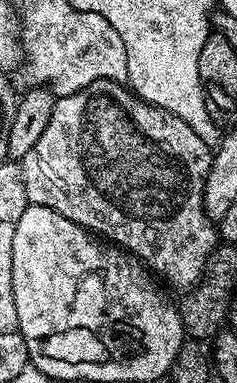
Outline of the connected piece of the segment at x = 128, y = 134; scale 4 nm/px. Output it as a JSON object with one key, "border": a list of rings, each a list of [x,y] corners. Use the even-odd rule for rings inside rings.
{"border":[[[100,81],[91,83],[83,90],[75,91],[71,95],[56,98],[55,108],[51,110],[49,125],[45,125],[45,133],[41,133],[41,137],[37,137],[37,145],[33,145],[33,149],[29,149],[29,153],[23,155],[21,166],[28,204],[45,205],[49,209],[61,213],[61,217],[81,225],[86,231],[98,233],[104,240],[110,241],[114,246],[122,247],[124,251],[134,255],[160,280],[168,279],[175,287],[190,289],[202,279],[205,261],[211,258],[220,242],[216,224],[208,217],[207,211],[203,207],[203,190],[205,189],[205,179],[211,168],[212,154],[212,148],[207,146],[205,141],[201,141],[201,137],[197,137],[197,133],[193,133],[193,129],[189,125],[185,125],[185,121],[181,121],[181,117],[177,117],[171,111],[156,107],[148,100],[138,98],[135,92],[124,86],[122,82]]]}

